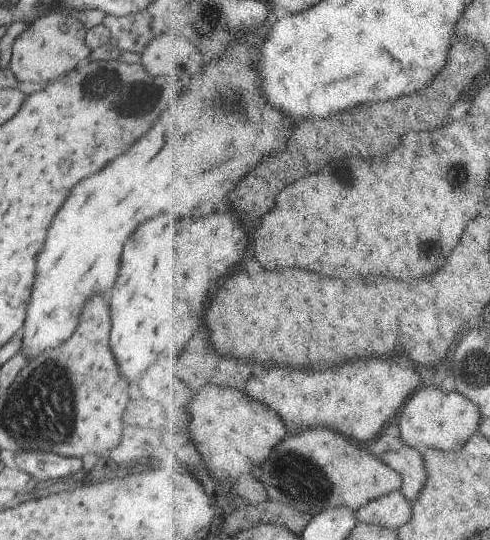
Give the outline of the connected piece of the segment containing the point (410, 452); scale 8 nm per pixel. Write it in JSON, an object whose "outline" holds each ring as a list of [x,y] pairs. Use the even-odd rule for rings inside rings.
{"outline":[[[405,446],[402,449],[388,451],[383,460],[403,474],[404,486],[401,490],[415,503],[429,483],[426,456],[423,456],[419,448]]]}

